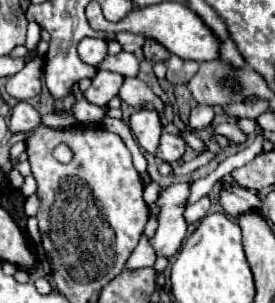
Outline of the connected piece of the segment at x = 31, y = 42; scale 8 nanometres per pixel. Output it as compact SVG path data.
M28 22L28 36L26 36L26 48L28 49L25 62L29 62L35 58L32 55L38 48L38 42L40 42L40 26L36 22Z

